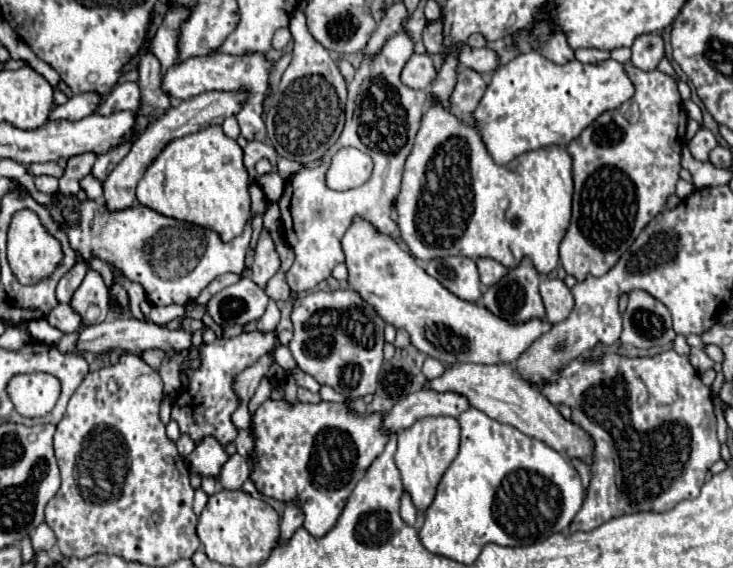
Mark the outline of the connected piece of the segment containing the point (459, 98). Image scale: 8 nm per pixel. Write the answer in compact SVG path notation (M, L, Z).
M462 69L458 75L454 93L450 97L450 113L468 125L476 125L476 119L472 113L478 107L486 87L488 85L480 73L472 69Z

